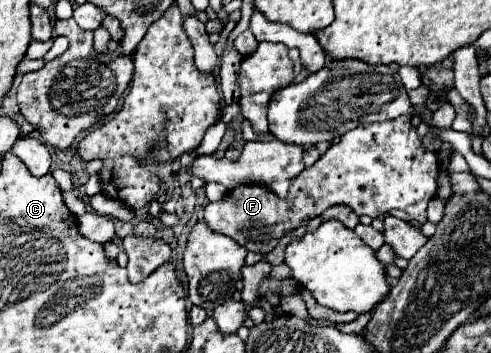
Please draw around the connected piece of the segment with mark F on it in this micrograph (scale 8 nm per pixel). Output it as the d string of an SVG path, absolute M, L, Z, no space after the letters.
M397 117L381 125L363 125L345 133L321 159L299 173L287 199L279 199L265 185L237 185L221 201L203 209L209 229L223 233L247 247L247 251L269 253L277 239L301 225L305 217L317 217L331 205L349 205L357 215L379 217L393 209L405 211L413 221L425 223L425 209L437 191L439 161L435 153L423 151L411 117Z

